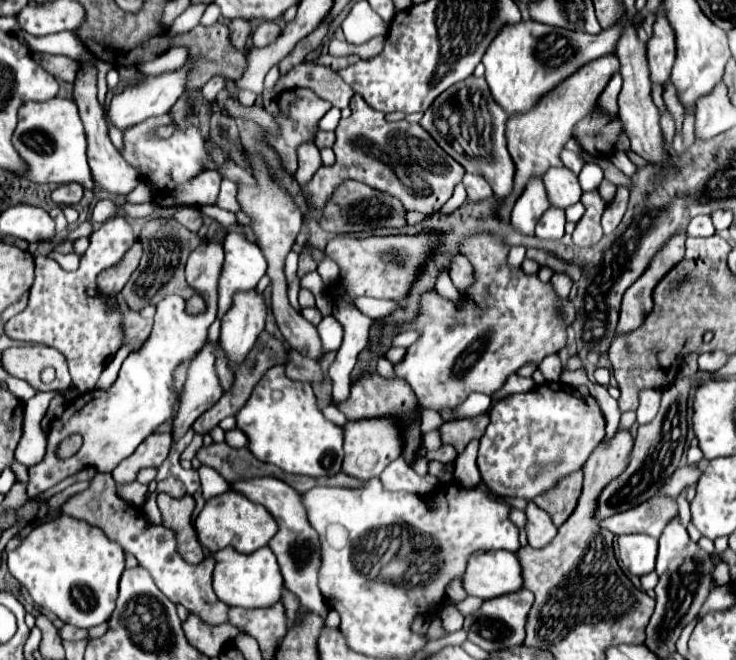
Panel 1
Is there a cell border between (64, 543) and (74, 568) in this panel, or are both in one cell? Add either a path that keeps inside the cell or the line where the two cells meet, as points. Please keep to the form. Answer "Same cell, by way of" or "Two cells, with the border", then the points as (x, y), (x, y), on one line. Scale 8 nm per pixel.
Same cell, by way of (72, 556)

